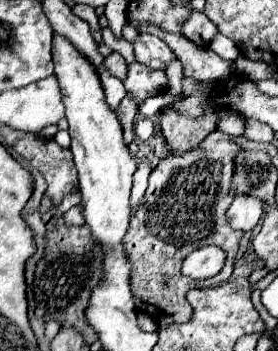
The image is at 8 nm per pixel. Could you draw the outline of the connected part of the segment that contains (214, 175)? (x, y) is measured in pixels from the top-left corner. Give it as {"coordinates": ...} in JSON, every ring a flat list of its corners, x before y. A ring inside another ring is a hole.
{"coordinates":[[213,131,199,149,193,149,193,153,189,151,181,157,167,155,149,175,149,187,145,191,143,205,131,219,131,227,125,235,125,247,135,265,133,295,141,297,149,305,157,303,157,309,163,311,157,319,159,325,189,321,193,309,185,299,187,291,195,287,213,287,231,277,231,265,243,233,231,229,225,211,233,201,229,191,239,151,241,147,231,135],[203,245,221,247,227,253,227,261,219,275,195,281,181,273,181,265,191,251]]}

